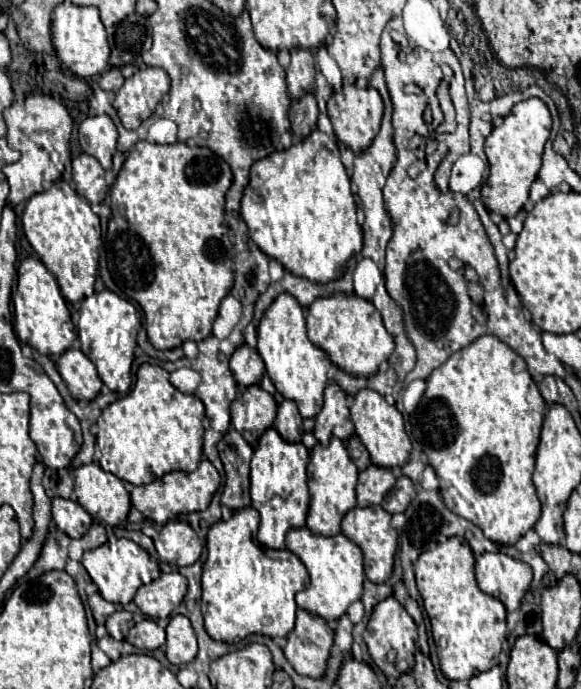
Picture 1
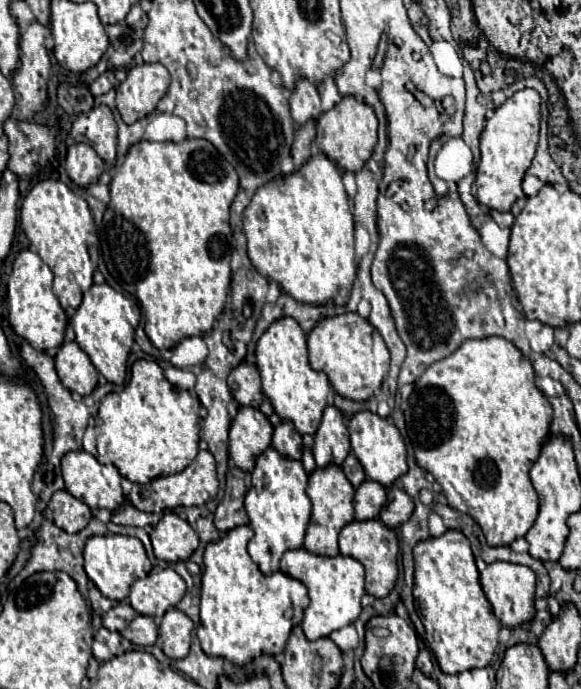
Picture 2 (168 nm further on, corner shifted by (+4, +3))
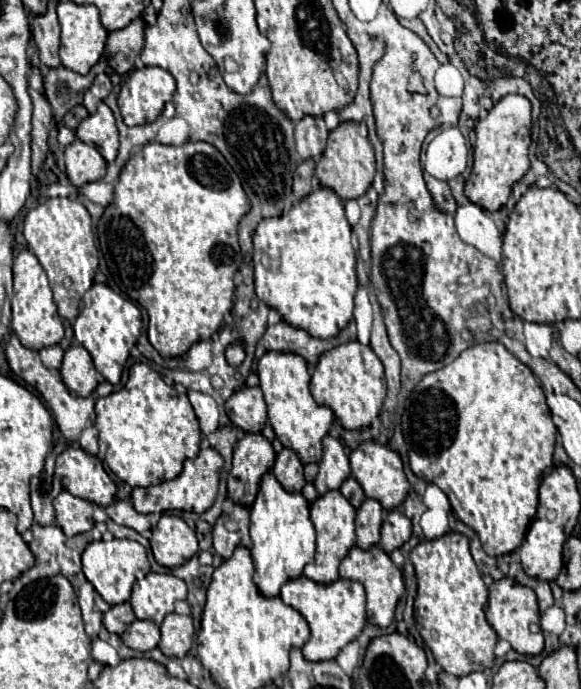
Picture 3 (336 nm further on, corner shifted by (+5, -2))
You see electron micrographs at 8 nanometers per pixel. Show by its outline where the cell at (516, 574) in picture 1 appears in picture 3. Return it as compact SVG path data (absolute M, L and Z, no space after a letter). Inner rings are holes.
M502 577L494 581L490 587L490 601L488 601L488 611L486 619L488 623L496 629L500 639L506 639L518 653L522 655L536 655L544 649L544 637L540 629L540 611L538 611L538 601L536 593L526 587L516 583L516 579Z

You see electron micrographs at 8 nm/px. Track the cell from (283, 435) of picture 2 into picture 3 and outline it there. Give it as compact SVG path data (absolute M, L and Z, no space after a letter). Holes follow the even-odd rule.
M284 447L276 455L276 463L272 467L272 473L276 479L288 489L288 491L300 491L304 487L304 473L302 473L302 461L296 455L294 449Z

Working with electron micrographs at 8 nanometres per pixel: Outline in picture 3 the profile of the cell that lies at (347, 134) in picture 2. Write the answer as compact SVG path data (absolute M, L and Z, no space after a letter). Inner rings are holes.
M342 121L334 131L330 131L326 149L316 159L316 177L322 185L336 191L340 199L356 199L362 195L362 191L366 191L370 179L374 177L374 157L372 143L368 137L360 135L358 123Z

